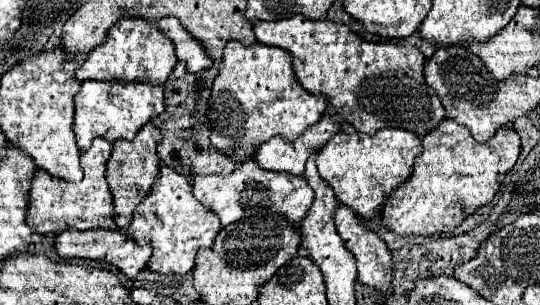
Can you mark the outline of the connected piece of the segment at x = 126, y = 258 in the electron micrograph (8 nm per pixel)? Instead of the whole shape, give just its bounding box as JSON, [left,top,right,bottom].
[56,229,152,279]

